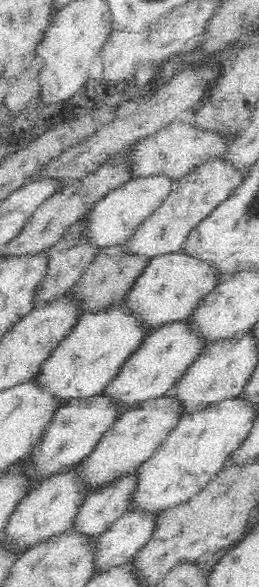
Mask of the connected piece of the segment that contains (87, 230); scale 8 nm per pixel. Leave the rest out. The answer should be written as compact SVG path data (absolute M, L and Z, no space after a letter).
M163 175L131 178L109 195L99 199L87 211L87 215L78 222L81 223L80 239L93 247L98 247L99 250L124 245L133 236L137 227L167 199L171 192L171 184L172 180Z

